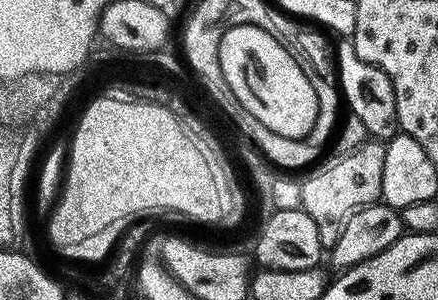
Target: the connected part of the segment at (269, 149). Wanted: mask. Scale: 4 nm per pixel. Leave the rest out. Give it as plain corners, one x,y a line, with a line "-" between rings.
315,65
310,68
308,76
317,97
317,116
315,125
305,138
288,139
271,129
267,129
265,135
257,135
257,131
261,131
263,127
249,127
249,134
245,139
257,150
262,151
270,164
282,172
297,173
293,171
302,170
301,172
304,172
306,169
312,168
326,154
326,152
324,153
325,146
332,141
333,134
337,131
337,118
340,117
341,111
343,112
343,100
334,68
329,67
316,67

